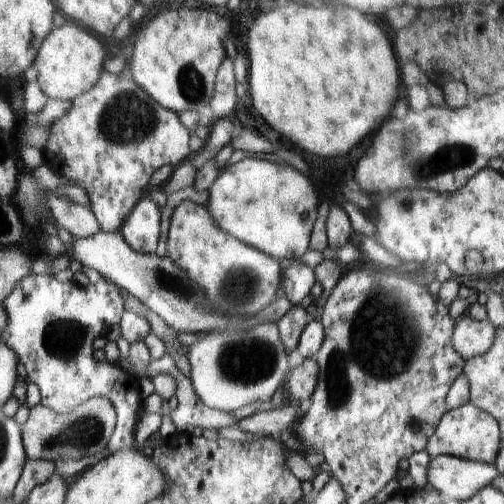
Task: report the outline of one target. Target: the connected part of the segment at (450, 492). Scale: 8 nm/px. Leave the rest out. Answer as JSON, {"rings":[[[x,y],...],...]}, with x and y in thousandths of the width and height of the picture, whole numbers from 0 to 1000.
{"rings":[[[877,903],[853,911],[845,948],[857,968],[885,986],[919,994],[976,962],[988,942],[980,921]]]}

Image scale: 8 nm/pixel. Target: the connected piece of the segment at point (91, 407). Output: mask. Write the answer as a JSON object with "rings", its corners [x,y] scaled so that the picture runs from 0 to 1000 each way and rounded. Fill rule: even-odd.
{"rings":[[[187,788],[147,810],[143,817],[115,821],[83,800],[58,810],[56,833],[42,843],[50,891],[60,913],[159,913],[167,905],[198,901],[210,889],[230,845],[228,813],[214,790]]]}

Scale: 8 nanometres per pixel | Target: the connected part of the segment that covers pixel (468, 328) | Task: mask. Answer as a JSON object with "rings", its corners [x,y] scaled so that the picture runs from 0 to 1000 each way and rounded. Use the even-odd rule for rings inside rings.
{"rings":[[[925,621],[903,633],[897,659],[897,690],[929,714],[942,706],[956,706],[980,683],[984,651],[968,633],[960,637],[937,635]]]}

